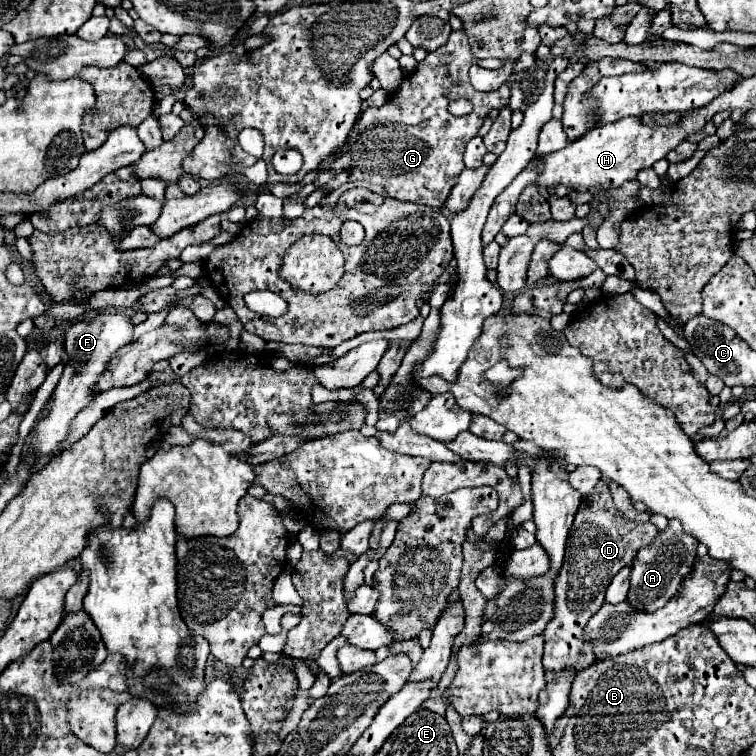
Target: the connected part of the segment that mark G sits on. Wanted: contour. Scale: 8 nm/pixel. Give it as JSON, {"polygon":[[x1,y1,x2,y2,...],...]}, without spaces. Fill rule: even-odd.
{"polygon":[[463,29,449,35,443,53,455,55,455,61,441,65,439,53,429,53,411,75,407,73,403,77,399,89,389,95,385,105,367,107,359,115,361,121,355,121,343,147,335,155,329,155,321,161,319,175,313,181,315,189,331,193,343,183,369,181,385,187,387,195,399,201,411,201,435,209,445,203,451,187,457,181,457,175,465,169,465,145,479,133,479,127,491,109,503,109,507,105,509,85,515,73,501,89,479,93,469,83,473,55],[461,97,473,103,473,111,469,115,455,117,447,111,447,105,449,101]]}

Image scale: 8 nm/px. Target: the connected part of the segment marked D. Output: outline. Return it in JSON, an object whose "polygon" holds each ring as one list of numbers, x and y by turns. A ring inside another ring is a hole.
{"polygon":[[599,481,595,491,583,497,567,537,563,567,555,577,555,619,543,631,543,667,547,671,547,681,555,679,555,675,565,667,581,671,595,661,593,645,585,637,587,621,591,619,591,615,595,615,595,611,601,609,607,583,611,583,611,579,633,561,635,551,639,551,639,547,645,547,645,543,651,543,657,533,657,527,649,521,635,523,623,519,613,503,605,481]]}

